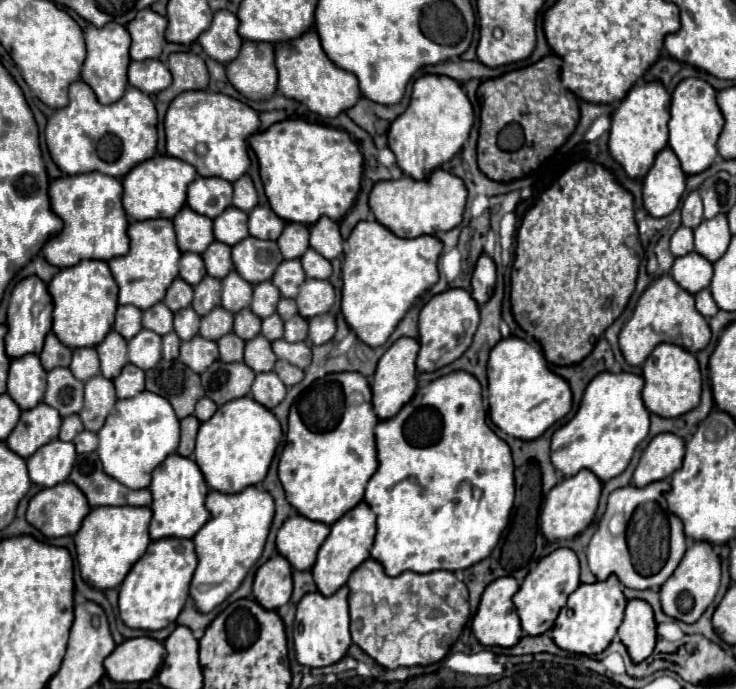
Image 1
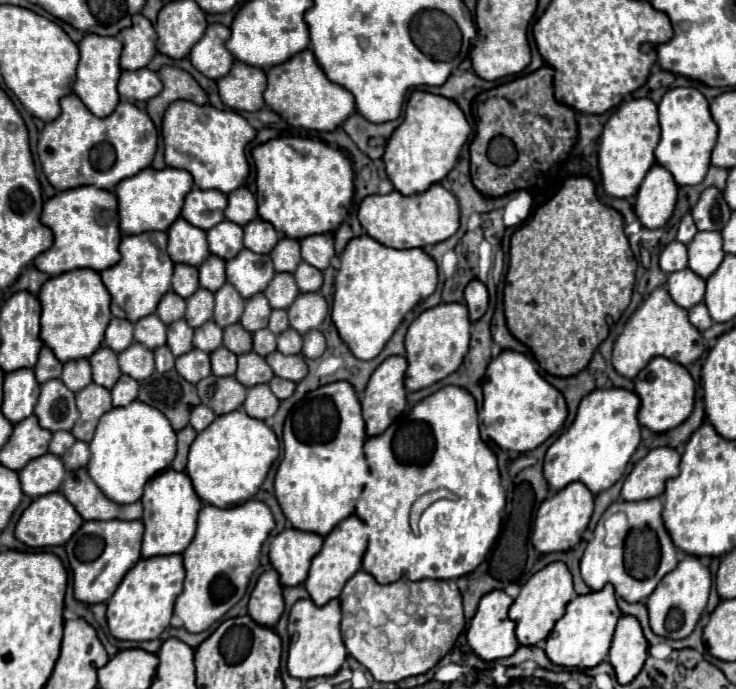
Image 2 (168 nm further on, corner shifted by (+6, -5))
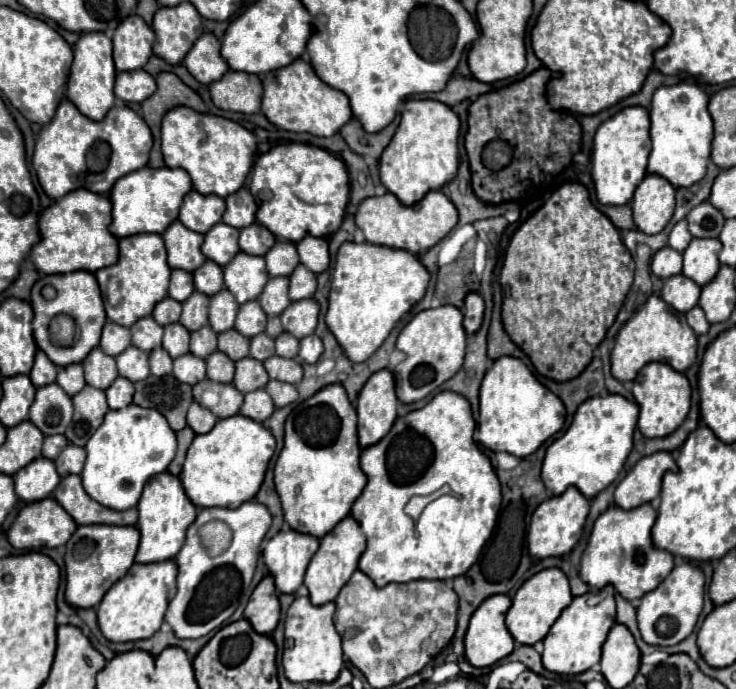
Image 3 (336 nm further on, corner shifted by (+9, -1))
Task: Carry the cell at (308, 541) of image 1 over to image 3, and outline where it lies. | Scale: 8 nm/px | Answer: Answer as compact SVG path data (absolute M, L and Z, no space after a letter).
M279 531L275 537L264 540L261 556L275 579L279 593L295 593L305 577L305 569L319 549L319 539L299 531Z

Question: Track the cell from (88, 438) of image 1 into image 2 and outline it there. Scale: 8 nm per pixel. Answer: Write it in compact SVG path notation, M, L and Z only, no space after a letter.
M76 441L64 455L62 455L62 463L66 465L66 469L80 469L80 467L86 467L88 465L88 459L90 459L90 449L88 449L88 443L84 441Z

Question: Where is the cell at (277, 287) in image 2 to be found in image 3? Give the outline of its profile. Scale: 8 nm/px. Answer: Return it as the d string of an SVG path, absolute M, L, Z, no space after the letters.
M271 277L259 295L259 303L267 315L281 315L283 309L291 303L289 293L287 293L287 277Z

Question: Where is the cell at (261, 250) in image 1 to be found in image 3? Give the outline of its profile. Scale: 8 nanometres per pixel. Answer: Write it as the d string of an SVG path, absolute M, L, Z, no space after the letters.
M237 253L225 267L225 287L235 295L237 303L257 299L269 281L269 273L263 257L251 257L249 253Z

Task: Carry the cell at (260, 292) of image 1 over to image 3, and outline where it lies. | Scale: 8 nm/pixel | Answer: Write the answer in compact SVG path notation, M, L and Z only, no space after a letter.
M247 301L247 305L239 307L235 329L245 337L255 337L265 331L265 323L267 323L267 315L261 309L259 301Z

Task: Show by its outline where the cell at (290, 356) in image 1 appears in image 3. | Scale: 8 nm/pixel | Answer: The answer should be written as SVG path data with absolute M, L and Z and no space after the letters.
M279 355L269 357L267 361L263 361L267 373L271 379L277 381L285 381L285 383L297 383L303 377L303 367L299 359L285 359Z

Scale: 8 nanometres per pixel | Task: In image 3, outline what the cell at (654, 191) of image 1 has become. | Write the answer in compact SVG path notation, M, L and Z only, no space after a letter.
M649 173L639 183L631 199L631 209L637 229L647 235L655 235L669 223L673 215L675 187L667 179Z

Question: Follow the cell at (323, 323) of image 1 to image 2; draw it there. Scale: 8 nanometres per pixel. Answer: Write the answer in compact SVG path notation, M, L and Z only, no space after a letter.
M320 331L314 333L306 333L304 335L304 347L302 347L302 355L308 359L318 359L326 349L326 339Z

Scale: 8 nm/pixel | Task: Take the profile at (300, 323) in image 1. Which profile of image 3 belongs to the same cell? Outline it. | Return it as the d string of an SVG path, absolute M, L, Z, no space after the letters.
M281 333L275 339L275 347L277 347L277 355L281 357L295 357L299 351L299 339L291 337L291 333Z

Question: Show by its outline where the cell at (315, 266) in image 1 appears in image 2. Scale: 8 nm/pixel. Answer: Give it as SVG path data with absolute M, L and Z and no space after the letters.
M304 261L294 271L294 279L298 283L300 293L316 293L322 287L322 271L314 269L312 265L306 265Z

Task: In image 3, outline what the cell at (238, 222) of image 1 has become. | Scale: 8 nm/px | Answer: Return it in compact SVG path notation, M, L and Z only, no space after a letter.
M217 223L205 233L205 243L201 249L207 259L223 267L239 253L237 239L239 239L239 229L227 223Z

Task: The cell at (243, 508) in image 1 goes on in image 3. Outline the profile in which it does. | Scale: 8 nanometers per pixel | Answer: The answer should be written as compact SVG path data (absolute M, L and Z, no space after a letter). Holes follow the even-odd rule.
M245 501L237 509L223 509L223 507L199 509L197 519L187 529L185 545L175 557L175 563L179 565L177 595L171 599L165 613L165 621L171 625L171 629L179 639L203 637L209 631L223 627L223 623L233 615L241 591L251 585L259 557L259 545L269 527L271 527L271 513L265 505L257 501ZM209 521L223 521L233 531L233 541L229 549L217 557L207 555L197 535L197 529Z

